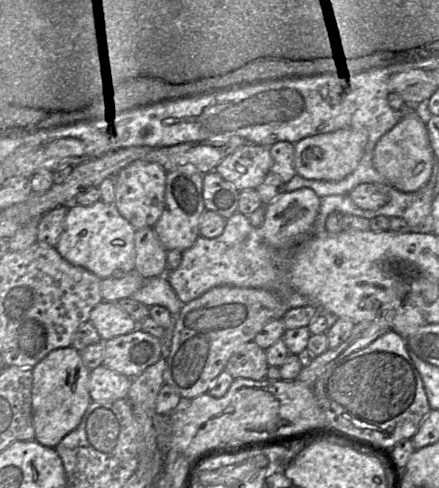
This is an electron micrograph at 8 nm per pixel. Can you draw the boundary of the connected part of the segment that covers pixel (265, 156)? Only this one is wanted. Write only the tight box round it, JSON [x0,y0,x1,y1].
[214,144,271,192]

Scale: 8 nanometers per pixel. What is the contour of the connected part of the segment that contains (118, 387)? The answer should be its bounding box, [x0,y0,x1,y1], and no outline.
[89,365,132,402]

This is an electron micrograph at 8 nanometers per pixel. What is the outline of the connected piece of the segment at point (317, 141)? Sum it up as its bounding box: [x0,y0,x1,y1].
[294,128,366,181]

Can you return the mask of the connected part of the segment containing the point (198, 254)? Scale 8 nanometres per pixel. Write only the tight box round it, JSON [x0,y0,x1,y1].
[164,212,292,304]

